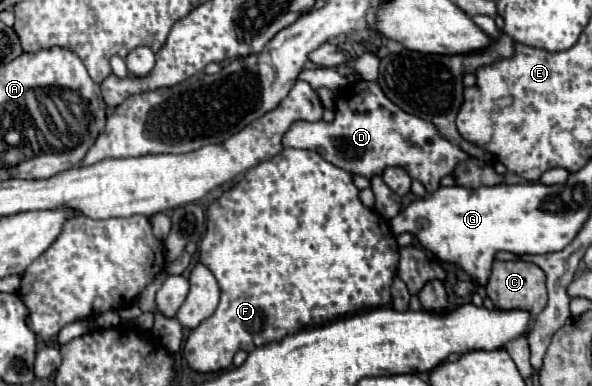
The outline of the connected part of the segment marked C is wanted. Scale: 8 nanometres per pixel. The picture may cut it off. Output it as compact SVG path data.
M493 262L487 296L501 310L525 308L537 316L547 306L545 272L531 262Z

